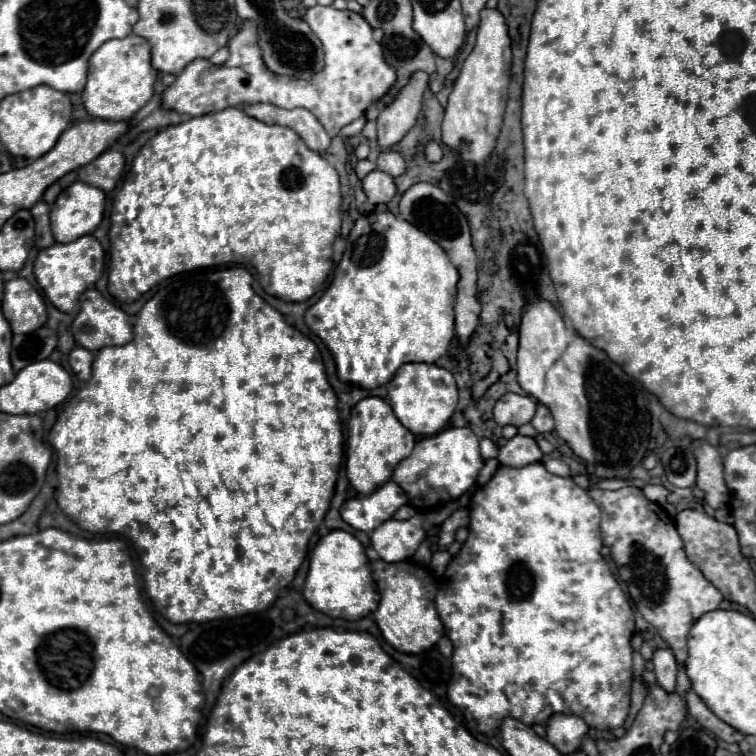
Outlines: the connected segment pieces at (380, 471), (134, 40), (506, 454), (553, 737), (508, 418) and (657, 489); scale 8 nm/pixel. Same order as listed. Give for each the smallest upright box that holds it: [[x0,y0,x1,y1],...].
[[346,397,416,495],[82,35,156,121],[498,433,542,467],[546,715,588,753],[494,393,536,427],[642,483,670,505]]

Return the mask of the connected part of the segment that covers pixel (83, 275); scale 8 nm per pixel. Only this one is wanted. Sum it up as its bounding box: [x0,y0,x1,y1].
[34,235,104,313]

